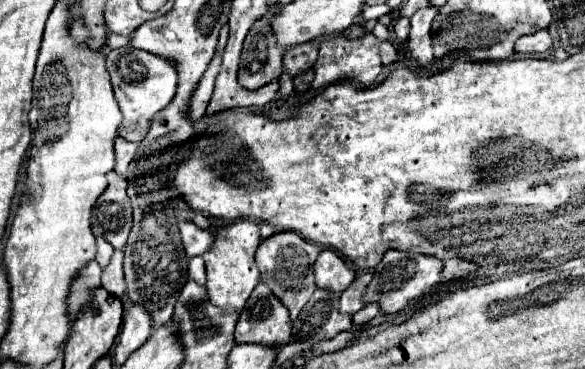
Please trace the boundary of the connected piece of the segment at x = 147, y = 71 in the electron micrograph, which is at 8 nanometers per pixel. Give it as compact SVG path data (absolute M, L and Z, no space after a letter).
M130 46L116 48L106 58L108 72L112 78L114 94L118 100L118 106L122 110L122 126L118 128L118 134L130 142L138 142L146 136L150 130L152 118L170 104L170 100L176 94L178 86L178 68L174 62L170 62L164 56L154 56L144 50L134 50Z

